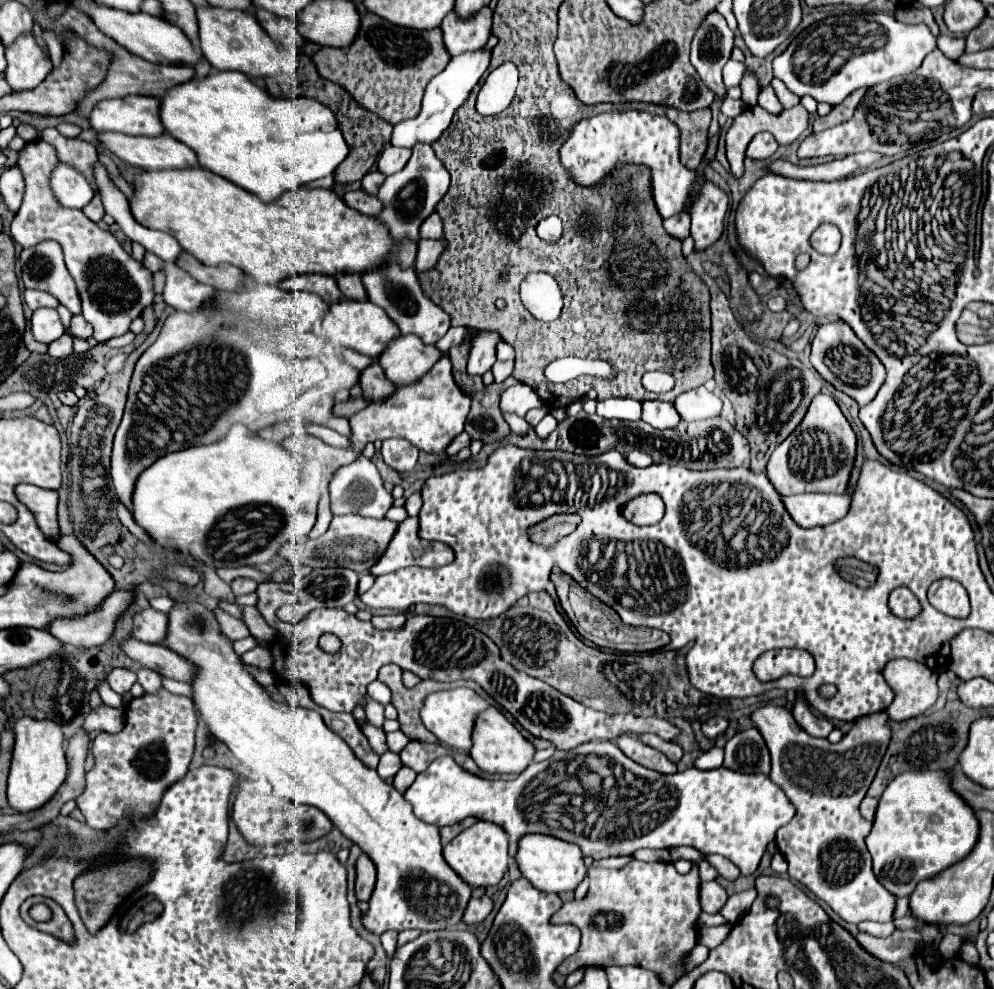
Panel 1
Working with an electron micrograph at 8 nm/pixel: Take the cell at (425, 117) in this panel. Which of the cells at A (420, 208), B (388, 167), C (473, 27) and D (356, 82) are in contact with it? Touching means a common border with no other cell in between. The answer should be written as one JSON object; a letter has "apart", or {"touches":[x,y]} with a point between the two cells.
{"A":{"touches":[421,142]},"B":{"touches":[400,146]},"C":{"touches":[466,52]},"D":{"touches":[423,95]}}

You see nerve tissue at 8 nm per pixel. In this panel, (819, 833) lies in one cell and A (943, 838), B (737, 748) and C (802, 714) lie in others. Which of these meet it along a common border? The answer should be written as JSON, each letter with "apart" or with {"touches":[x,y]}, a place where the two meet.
{"A":{"touches":[872,866]},"B":{"touches":[766,746]},"C":{"touches":[804,729]}}

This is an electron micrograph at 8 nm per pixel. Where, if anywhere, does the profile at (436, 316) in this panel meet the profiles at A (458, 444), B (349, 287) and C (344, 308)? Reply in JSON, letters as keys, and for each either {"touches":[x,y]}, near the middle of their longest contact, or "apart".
{"A":"apart","B":{"touches":[364,287]},"C":{"touches":[386,315]}}

